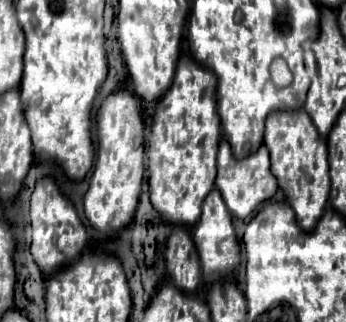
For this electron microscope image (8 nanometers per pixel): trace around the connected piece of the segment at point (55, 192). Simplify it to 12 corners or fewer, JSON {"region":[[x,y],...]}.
{"region":[[52,176],[30,202],[32,254],[44,274],[74,262],[86,228]]}

